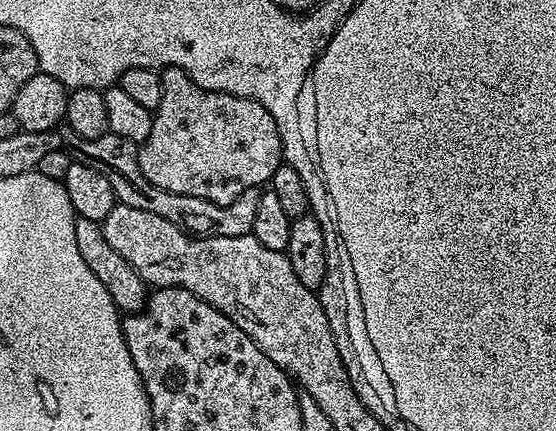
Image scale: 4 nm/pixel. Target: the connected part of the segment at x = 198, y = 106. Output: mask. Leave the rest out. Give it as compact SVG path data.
M163 68L160 75L164 98L160 98L160 106L153 109L152 134L148 134L138 150L140 170L152 186L160 186L160 190L168 190L172 194L188 194L208 202L230 204L240 198L244 190L261 189L271 183L277 168L284 162L282 143L272 114L264 110L260 101L204 90L179 68Z

